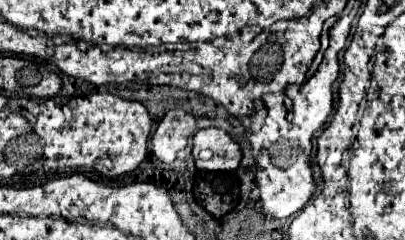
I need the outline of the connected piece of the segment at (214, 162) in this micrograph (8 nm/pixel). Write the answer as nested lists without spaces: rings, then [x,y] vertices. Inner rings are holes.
[[[208,127],[194,135],[194,159],[202,171],[234,171],[242,161],[240,145],[222,129]],[[208,149],[208,157],[200,157],[200,151]]]

